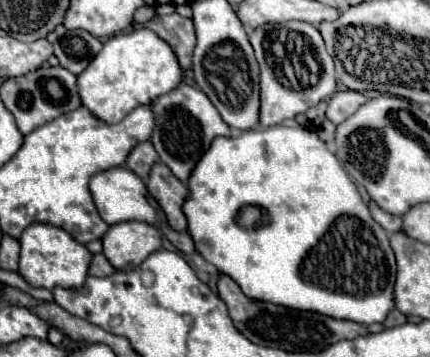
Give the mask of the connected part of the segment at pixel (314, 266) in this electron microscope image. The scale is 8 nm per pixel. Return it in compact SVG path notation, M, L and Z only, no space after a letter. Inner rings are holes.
M277 124L277 126L269 126L265 130L261 130L261 128L247 130L237 138L223 138L223 136L215 138L211 148L205 152L205 156L195 166L195 170L189 178L189 190L191 190L191 194L183 206L183 212L189 220L189 234L195 240L197 252L207 262L215 264L219 268L219 272L231 276L239 284L239 288L243 290L245 296L249 296L253 300L261 300L261 302L273 302L273 304L279 304L285 308L321 312L325 316L333 316L339 320L353 320L359 324L385 322L387 314L395 308L393 286L395 286L397 266L395 266L393 250L391 250L389 240L387 240L387 232L371 218L369 208L361 200L357 186L351 182L351 178L341 168L341 162L337 160L337 156L327 150L325 142L317 136L315 130L301 128L301 126L289 128L289 126Z

